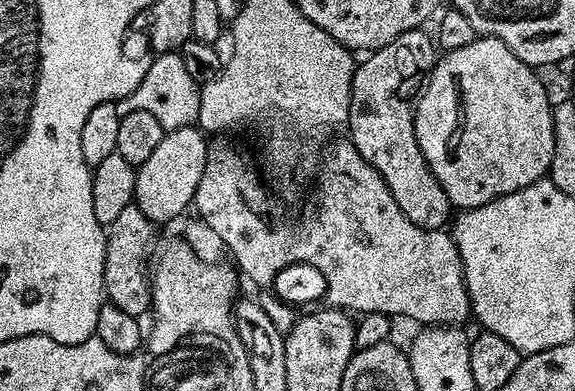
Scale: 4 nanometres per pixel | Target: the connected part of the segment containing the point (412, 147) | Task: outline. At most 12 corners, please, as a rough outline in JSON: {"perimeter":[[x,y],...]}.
{"perimeter":[[425,29],[353,72],[353,147],[415,225],[451,204],[419,149],[411,100],[438,58]]}

